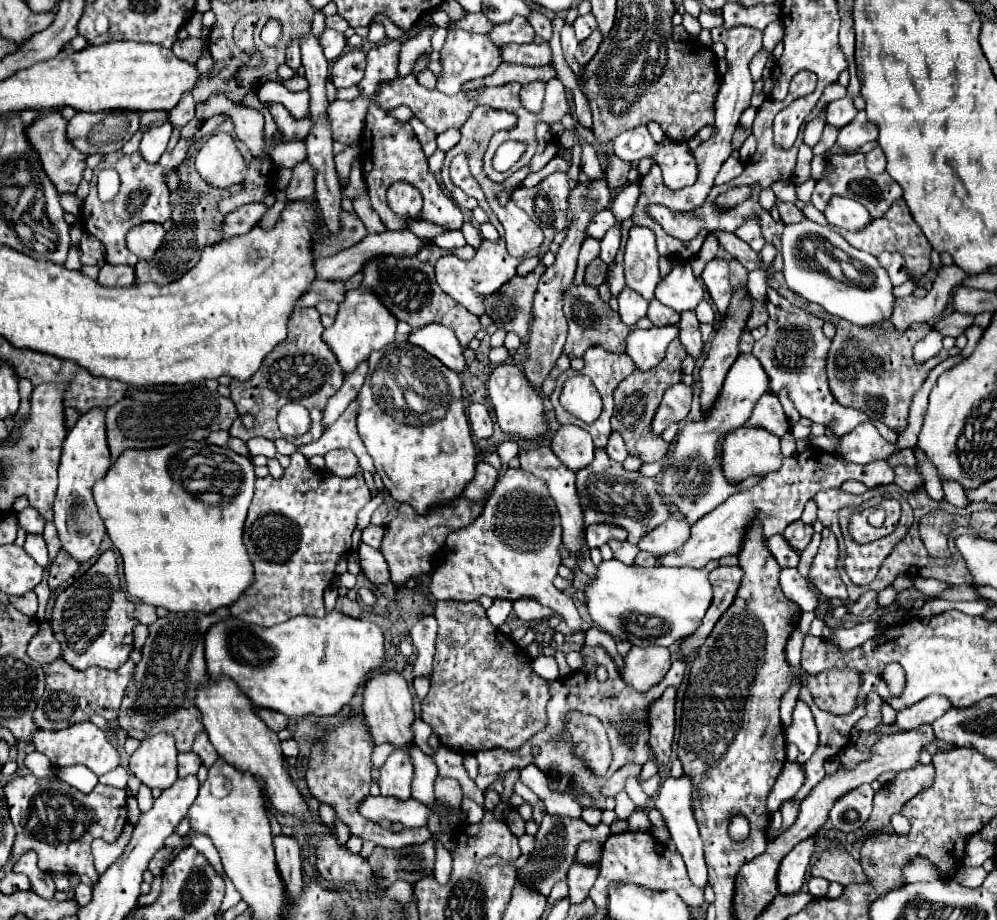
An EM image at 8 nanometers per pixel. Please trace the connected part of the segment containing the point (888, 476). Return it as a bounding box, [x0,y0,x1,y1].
[659,447,893,569]

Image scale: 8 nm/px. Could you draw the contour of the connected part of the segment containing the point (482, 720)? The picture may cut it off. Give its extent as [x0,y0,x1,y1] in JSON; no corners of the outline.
[421,601,551,753]

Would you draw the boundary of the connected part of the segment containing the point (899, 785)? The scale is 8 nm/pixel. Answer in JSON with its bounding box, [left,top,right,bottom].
[863,763,935,833]

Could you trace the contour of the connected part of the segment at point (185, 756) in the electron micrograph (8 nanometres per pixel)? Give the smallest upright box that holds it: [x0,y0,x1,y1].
[177,751,201,779]

